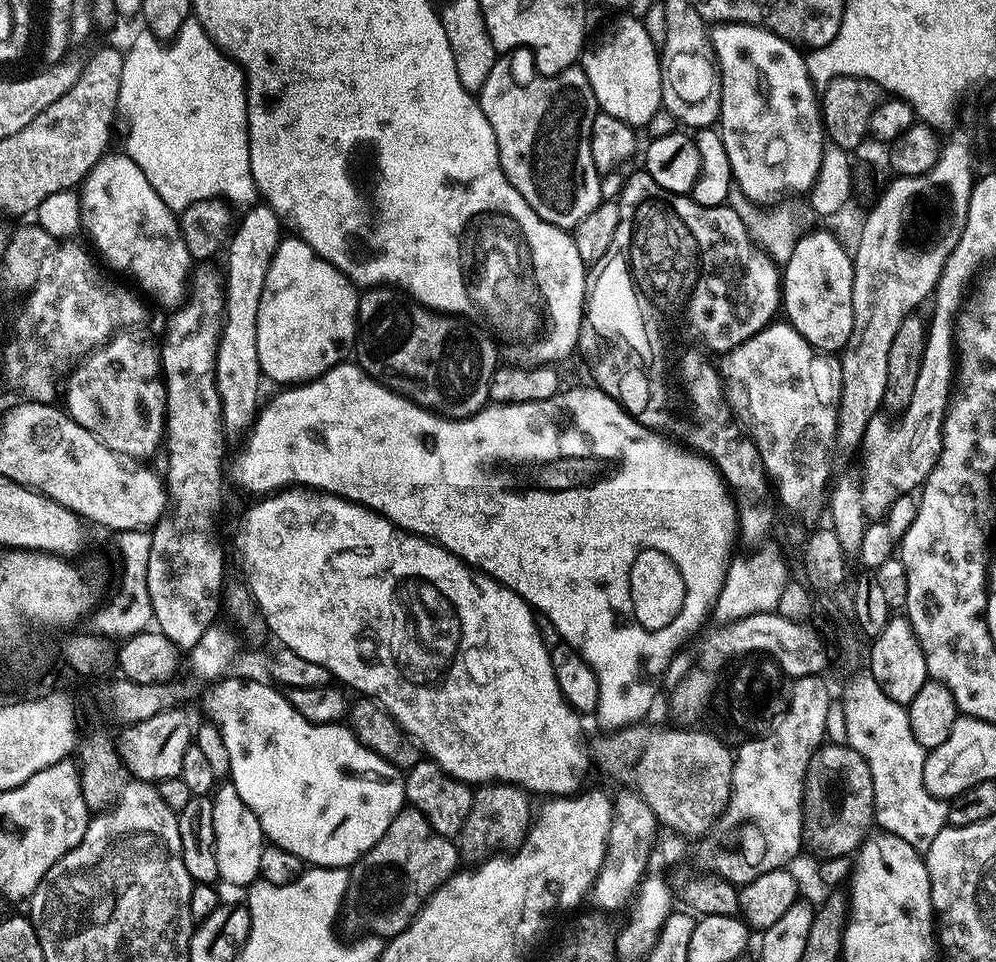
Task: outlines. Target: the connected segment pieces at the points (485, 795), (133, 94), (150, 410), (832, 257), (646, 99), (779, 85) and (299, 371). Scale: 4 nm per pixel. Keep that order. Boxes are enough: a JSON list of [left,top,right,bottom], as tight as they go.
[[458,782,530,862],[118,18,257,214],[66,330,167,461],[782,232,854,353],[578,16,662,130],[711,24,826,198],[257,238,360,386]]

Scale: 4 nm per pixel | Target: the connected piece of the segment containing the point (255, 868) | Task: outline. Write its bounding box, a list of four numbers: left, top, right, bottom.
[211,782,266,886]

